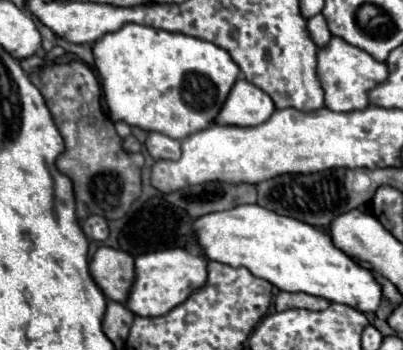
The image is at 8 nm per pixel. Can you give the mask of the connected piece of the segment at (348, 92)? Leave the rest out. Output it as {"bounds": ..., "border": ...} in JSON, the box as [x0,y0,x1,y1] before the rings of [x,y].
{"bounds":[317,36,387,110],"border":[[[331,36],[329,44],[317,52],[317,78],[325,90],[325,106],[329,110],[363,110],[363,106],[369,106],[369,90],[387,80],[387,66],[375,62],[367,52],[351,46],[343,38]]]}

